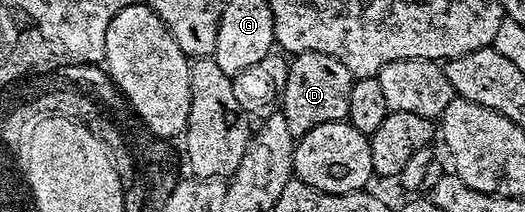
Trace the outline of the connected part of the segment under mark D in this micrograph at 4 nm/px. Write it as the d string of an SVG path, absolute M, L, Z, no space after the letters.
M321 52L299 53L289 63L288 81L282 101L282 111L293 137L300 138L311 128L319 129L321 126L332 126L337 122L347 121L353 85L352 71L338 57L327 56Z

